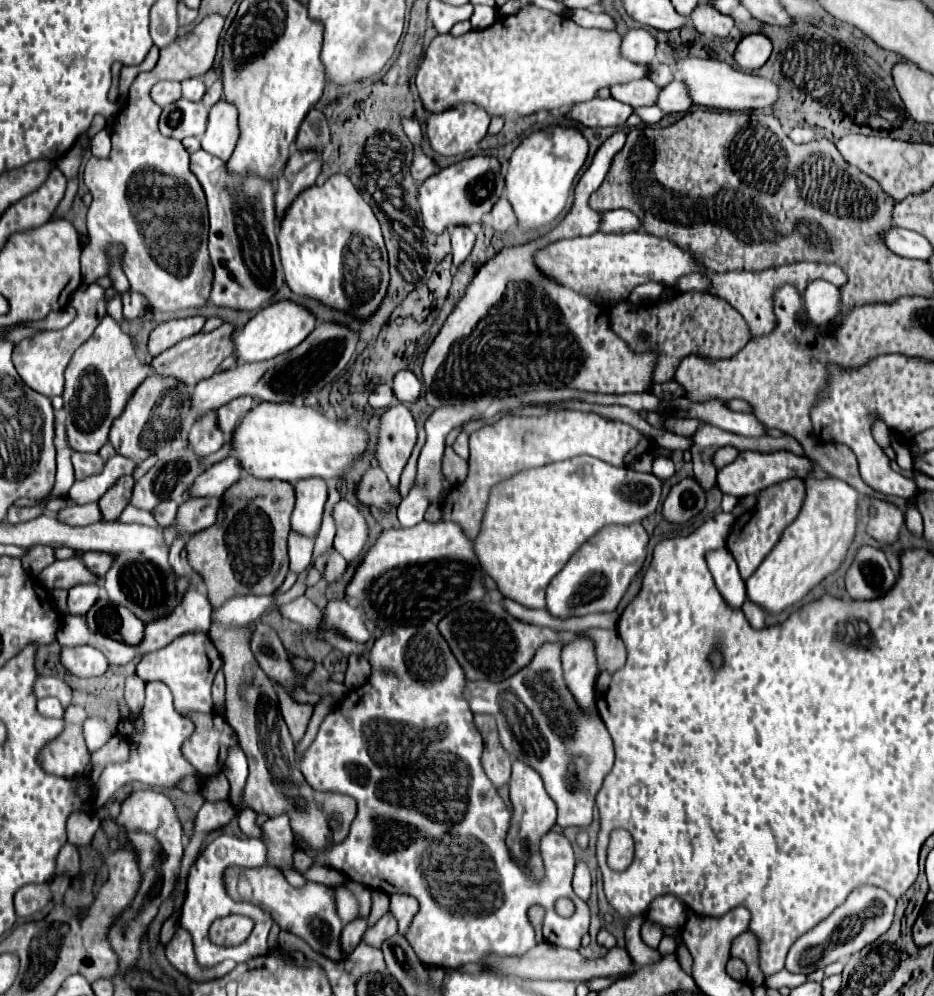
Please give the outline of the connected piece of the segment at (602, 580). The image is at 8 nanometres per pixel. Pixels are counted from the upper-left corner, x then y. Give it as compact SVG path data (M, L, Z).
M642 523L608 525L580 545L576 555L568 559L564 569L550 581L546 589L546 609L552 617L568 619L588 613L614 611L632 579L644 565L648 533Z

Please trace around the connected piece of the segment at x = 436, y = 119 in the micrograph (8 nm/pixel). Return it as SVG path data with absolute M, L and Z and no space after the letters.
M460 103L428 117L428 139L434 151L454 157L468 151L476 151L478 143L488 131L490 115L486 109L474 103Z

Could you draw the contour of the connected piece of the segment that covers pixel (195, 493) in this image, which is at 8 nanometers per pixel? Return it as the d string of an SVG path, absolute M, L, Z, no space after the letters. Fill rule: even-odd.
M230 455L228 459L208 467L208 471L204 471L204 475L200 475L192 483L192 487L188 489L188 495L190 497L222 497L224 491L242 477L240 473L242 469L236 457Z

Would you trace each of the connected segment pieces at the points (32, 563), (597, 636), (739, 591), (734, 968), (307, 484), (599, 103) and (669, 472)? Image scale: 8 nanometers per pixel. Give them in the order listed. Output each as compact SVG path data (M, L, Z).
M46 545L32 547L32 549L28 549L28 553L22 557L24 569L26 569L26 571L32 569L32 575L38 575L44 567L52 565L54 561L56 561L56 559L54 559L54 549L52 549L52 547L46 547Z
M590 629L590 631L584 631L582 635L592 637L592 641L596 643L600 671L612 673L624 665L626 649L624 649L624 643L620 641L618 633L608 631L608 629Z
M720 547L720 549L708 551L706 563L708 563L708 569L710 569L714 581L716 581L718 591L728 601L728 605L736 607L736 609L742 607L742 603L746 601L746 587L738 573L736 561L732 559L732 555L728 555L728 549Z
M730 958L726 965L727 973L736 980L745 980L747 976L747 966L738 958Z
M318 477L300 479L294 485L294 491L296 491L296 507L292 511L292 529L308 537L314 537L320 527L324 503L328 497L326 481Z
M594 97L586 103L574 105L568 113L568 119L586 127L618 127L626 123L632 111L634 111L632 107L616 101L614 97L608 99Z
M654 455L652 459L652 473L658 479L670 479L674 475L674 463L664 455Z

